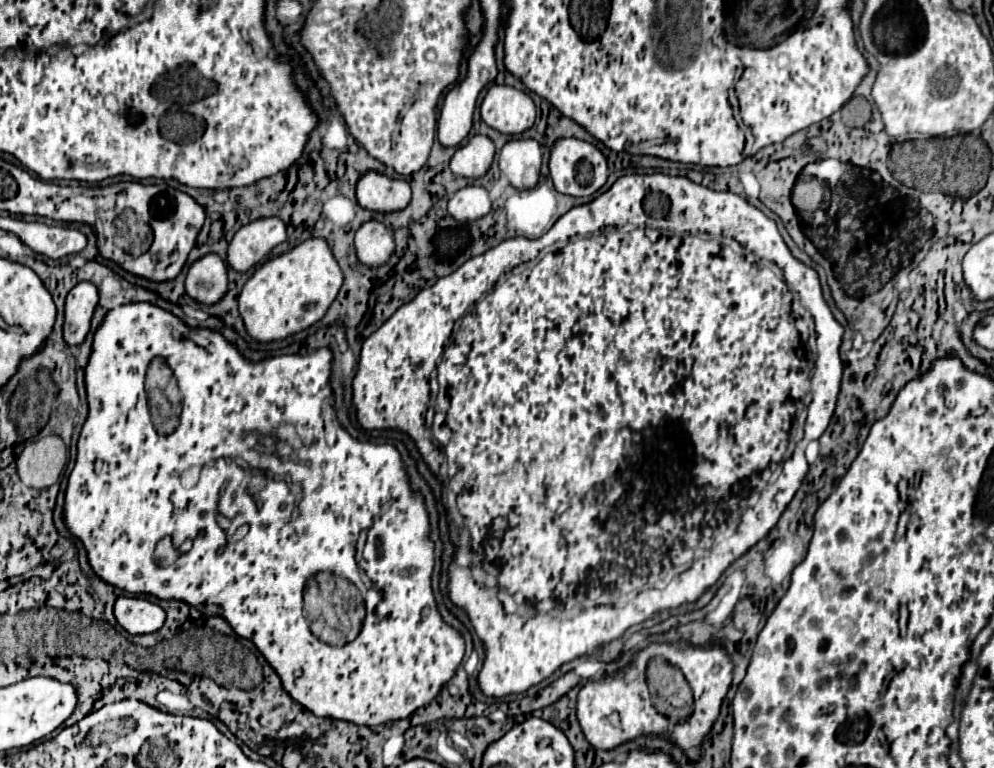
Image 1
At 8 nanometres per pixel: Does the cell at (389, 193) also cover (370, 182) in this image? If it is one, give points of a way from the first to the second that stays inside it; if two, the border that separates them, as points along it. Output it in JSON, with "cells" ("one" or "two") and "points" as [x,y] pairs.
{"cells":"one","points":[[380,186]]}

